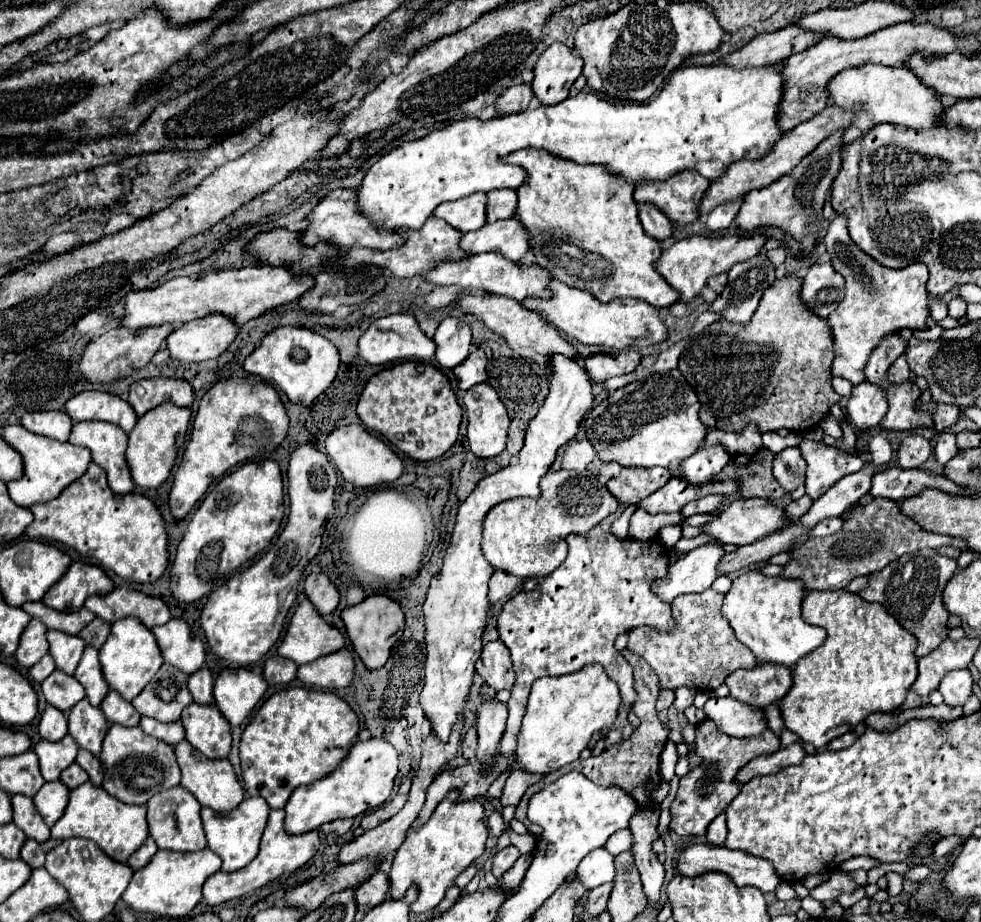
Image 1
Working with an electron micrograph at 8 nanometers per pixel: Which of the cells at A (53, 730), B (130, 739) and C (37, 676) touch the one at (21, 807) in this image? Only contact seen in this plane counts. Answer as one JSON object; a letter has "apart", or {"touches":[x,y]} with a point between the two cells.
{"A":"apart","B":"apart","C":"apart"}

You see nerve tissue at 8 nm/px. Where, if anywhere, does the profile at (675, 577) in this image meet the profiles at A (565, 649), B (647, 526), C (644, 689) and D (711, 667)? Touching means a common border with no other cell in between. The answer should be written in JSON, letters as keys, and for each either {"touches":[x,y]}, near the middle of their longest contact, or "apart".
{"A":{"touches":[658,594]},"B":"apart","C":"apart","D":{"touches":[690,593]}}

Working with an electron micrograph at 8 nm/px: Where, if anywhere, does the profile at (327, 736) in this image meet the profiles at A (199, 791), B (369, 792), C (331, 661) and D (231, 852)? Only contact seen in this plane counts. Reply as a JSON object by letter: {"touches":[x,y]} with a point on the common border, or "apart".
{"A":{"touches":[244,789]},"B":{"touches":[320,778]},"C":{"touches":[321,689]},"D":{"touches":[262,797]}}

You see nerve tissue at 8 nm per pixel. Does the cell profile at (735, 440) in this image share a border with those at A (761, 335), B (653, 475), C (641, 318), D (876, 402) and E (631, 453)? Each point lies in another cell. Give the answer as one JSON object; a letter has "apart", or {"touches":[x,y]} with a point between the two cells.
{"A":{"touches":[736,432]},"B":"apart","C":"apart","D":"apart","E":{"touches":[703,438]}}

